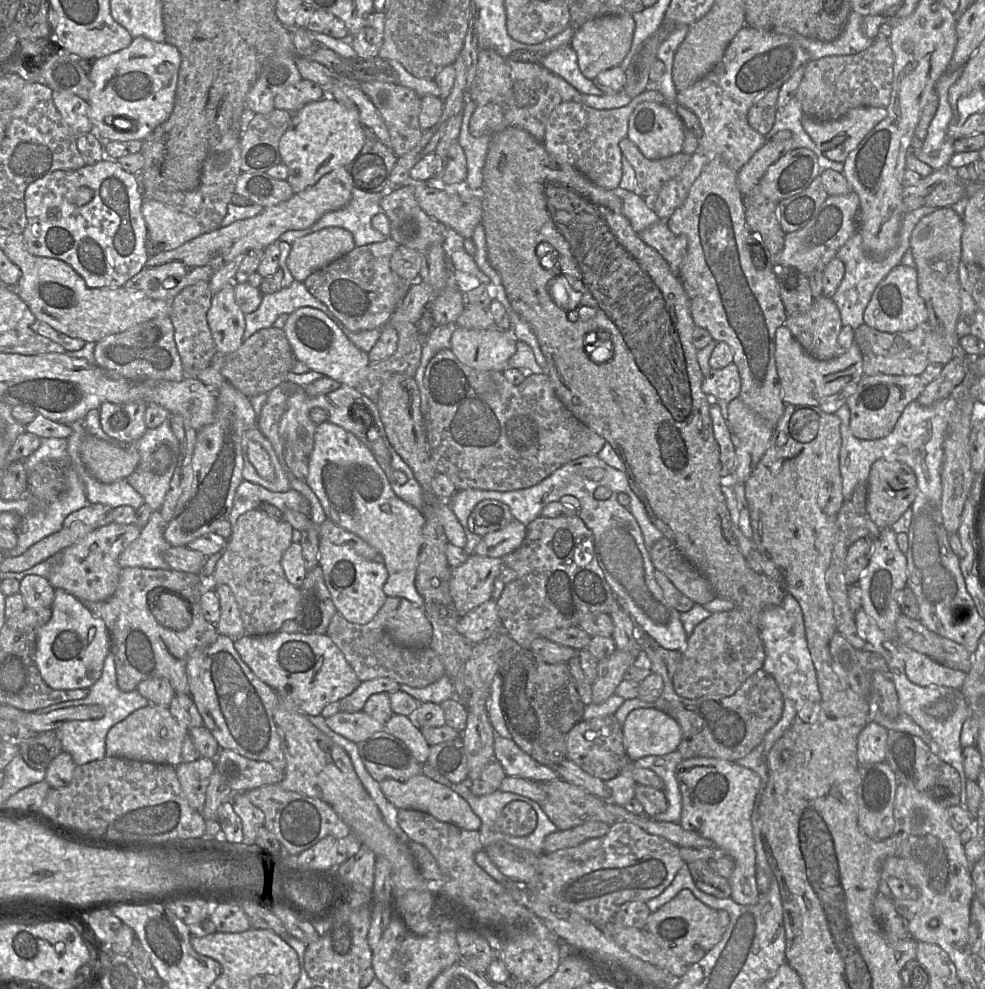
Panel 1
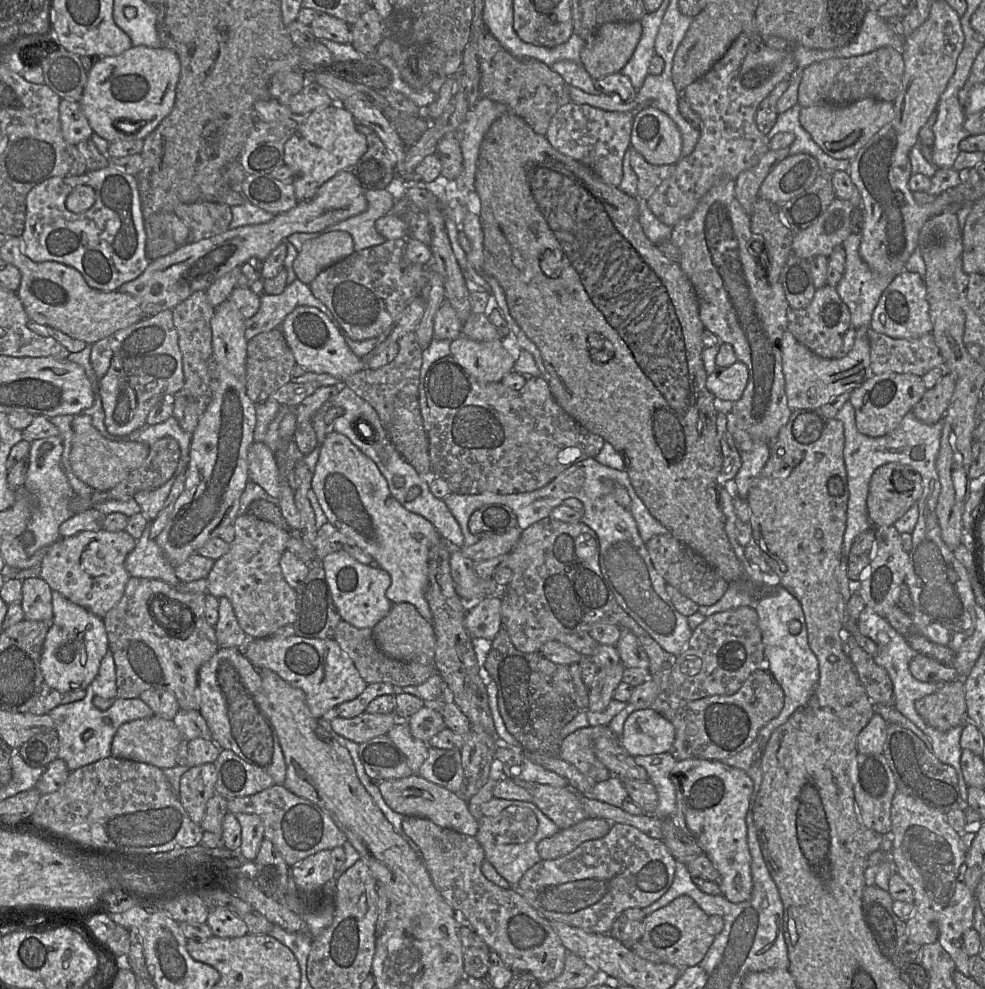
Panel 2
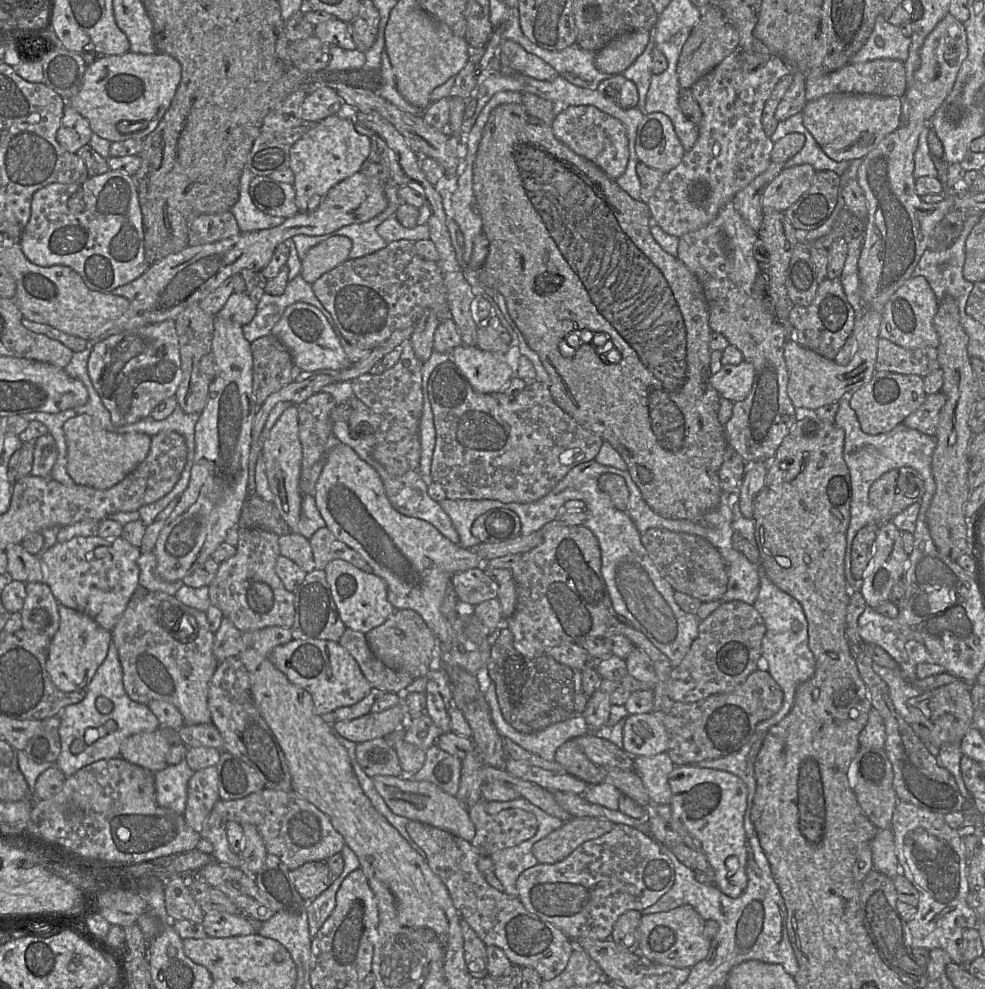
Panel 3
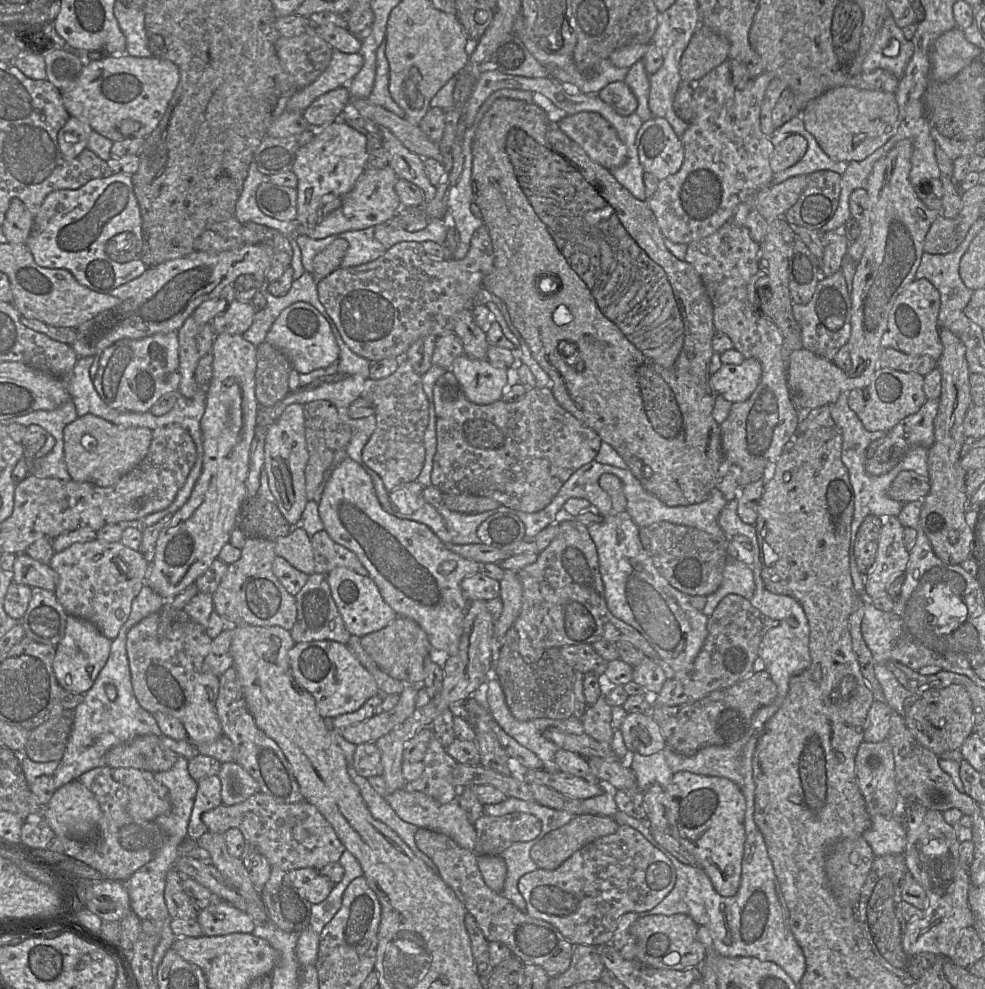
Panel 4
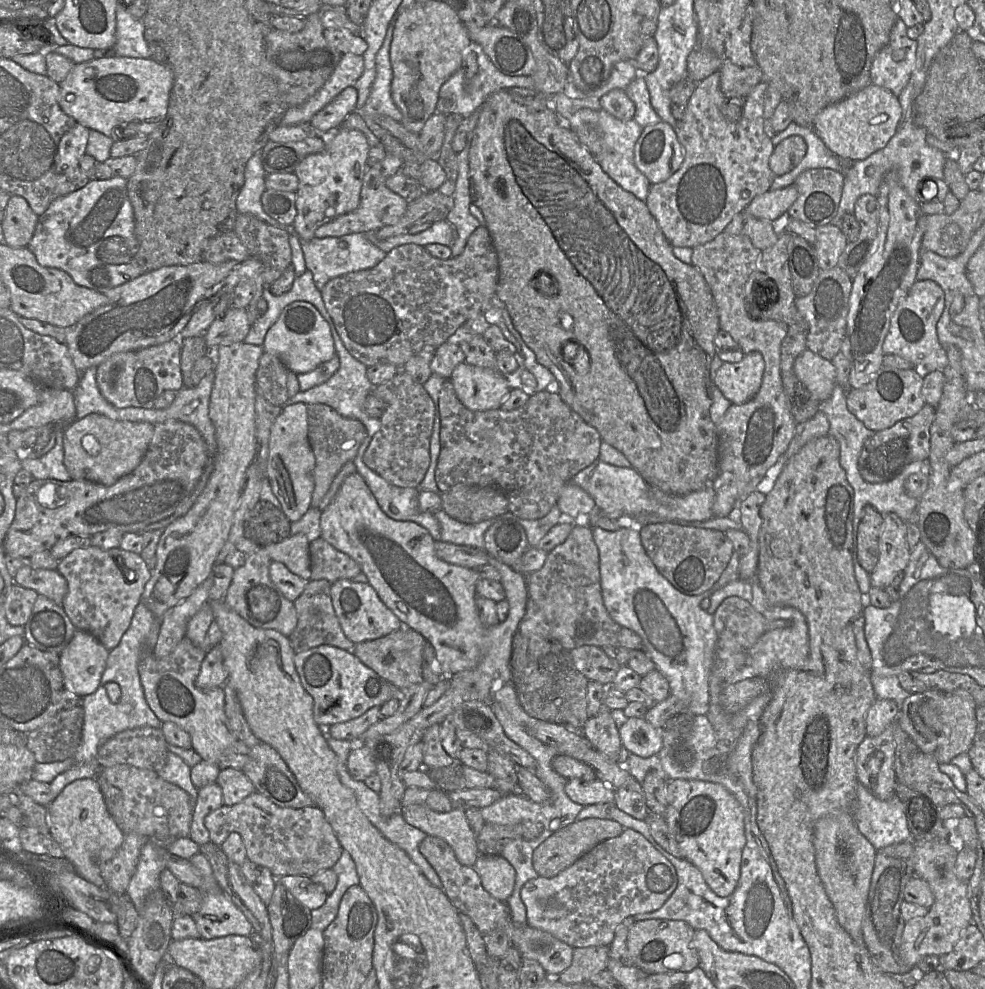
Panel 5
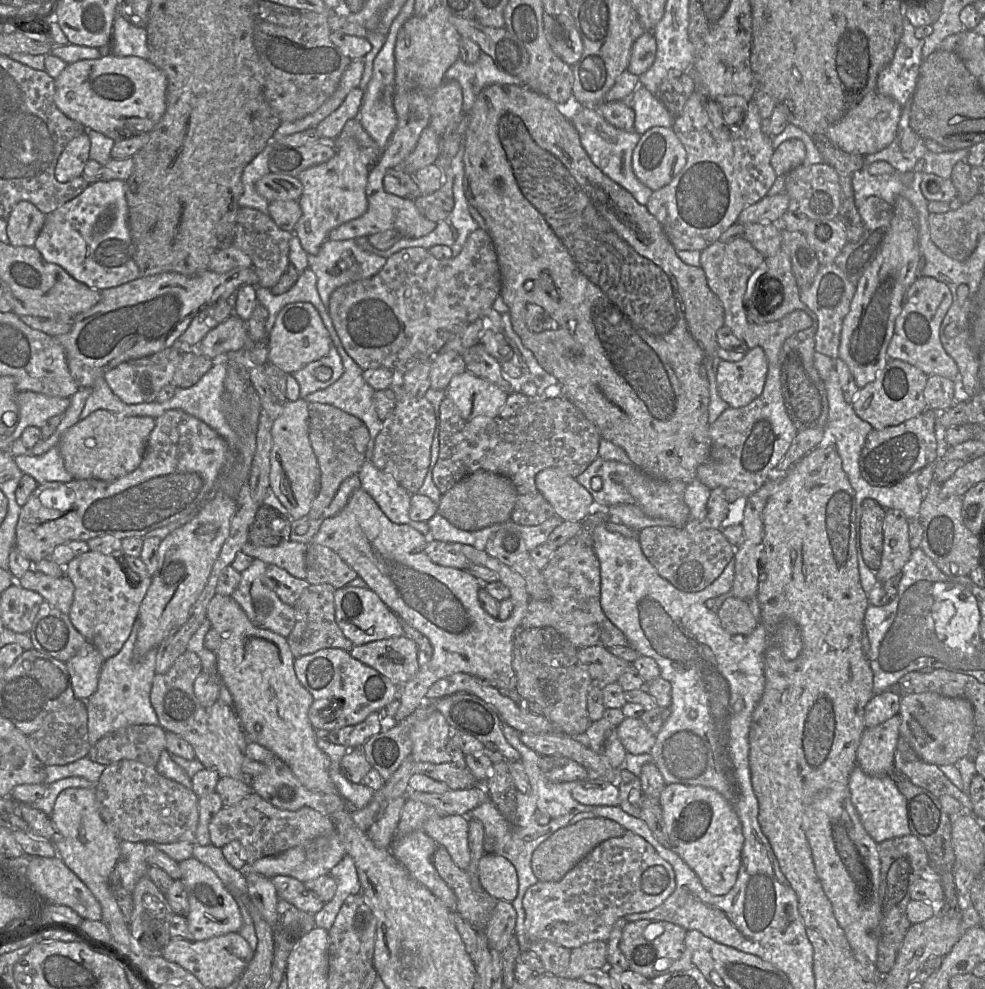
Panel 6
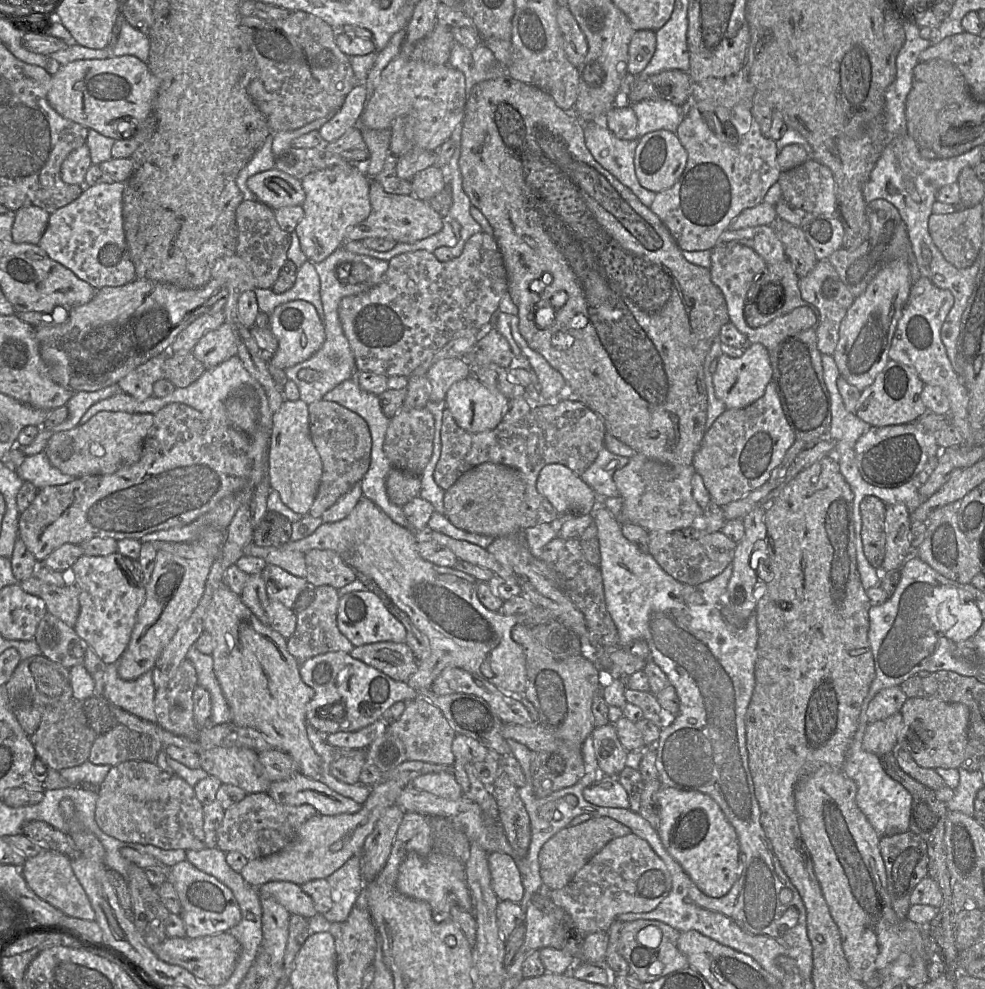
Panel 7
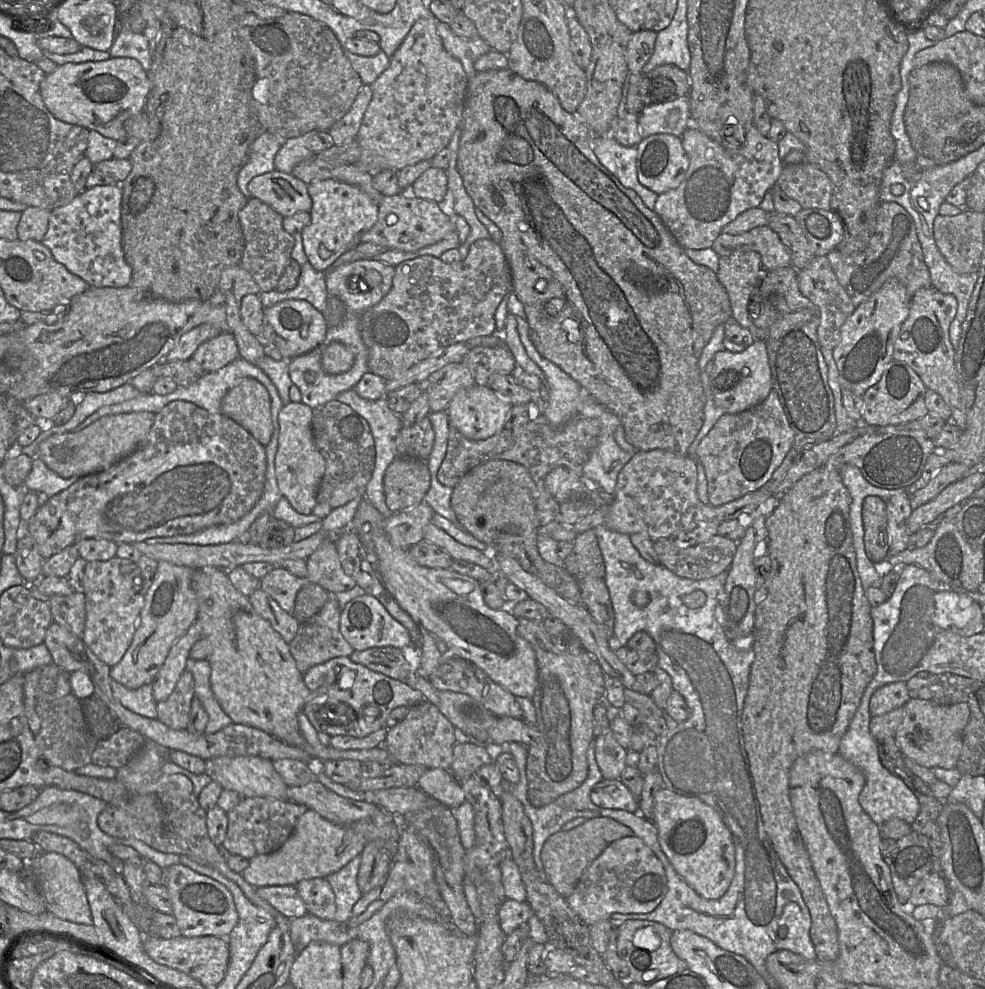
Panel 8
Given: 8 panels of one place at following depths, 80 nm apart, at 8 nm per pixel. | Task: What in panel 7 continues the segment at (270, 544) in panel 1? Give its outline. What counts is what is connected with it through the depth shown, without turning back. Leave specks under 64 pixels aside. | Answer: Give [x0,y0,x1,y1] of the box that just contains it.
[240,573,297,639]

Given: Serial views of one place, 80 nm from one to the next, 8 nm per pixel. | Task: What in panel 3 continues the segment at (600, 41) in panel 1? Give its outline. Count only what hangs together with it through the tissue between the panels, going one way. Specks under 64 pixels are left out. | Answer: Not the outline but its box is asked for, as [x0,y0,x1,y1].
[595,30,650,75]

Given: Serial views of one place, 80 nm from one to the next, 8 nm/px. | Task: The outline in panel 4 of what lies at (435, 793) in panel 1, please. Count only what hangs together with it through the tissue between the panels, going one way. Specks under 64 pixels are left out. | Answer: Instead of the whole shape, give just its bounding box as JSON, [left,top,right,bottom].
[367,775,476,851]

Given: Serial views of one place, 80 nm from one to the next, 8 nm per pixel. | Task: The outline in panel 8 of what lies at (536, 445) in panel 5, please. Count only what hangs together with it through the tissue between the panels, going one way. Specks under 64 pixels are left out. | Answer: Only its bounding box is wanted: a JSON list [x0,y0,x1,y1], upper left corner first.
[437,416,600,526]

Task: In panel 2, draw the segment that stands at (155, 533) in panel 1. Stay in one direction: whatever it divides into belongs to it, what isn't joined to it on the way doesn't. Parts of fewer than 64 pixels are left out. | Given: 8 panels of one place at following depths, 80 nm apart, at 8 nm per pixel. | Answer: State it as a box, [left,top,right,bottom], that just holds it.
[125,522,182,586]

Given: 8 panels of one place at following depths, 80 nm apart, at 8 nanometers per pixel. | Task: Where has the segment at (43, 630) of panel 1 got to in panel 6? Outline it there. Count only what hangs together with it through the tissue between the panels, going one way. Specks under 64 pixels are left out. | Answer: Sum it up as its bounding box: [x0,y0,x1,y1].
[65,642,104,701]

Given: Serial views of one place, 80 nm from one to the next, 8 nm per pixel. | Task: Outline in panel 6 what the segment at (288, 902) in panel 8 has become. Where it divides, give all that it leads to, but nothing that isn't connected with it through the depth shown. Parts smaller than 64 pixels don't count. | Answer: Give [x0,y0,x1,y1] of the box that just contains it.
[272,875,325,915]

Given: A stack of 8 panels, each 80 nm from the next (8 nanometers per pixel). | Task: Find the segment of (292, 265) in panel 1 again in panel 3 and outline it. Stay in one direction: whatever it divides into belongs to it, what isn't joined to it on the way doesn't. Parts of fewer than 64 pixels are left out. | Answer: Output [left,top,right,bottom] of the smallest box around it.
[300,235,352,284]

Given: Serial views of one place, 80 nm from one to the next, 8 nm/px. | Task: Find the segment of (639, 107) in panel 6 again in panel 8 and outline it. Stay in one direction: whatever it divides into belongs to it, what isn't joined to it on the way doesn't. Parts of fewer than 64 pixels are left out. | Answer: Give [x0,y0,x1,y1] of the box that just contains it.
[638,96,692,138]

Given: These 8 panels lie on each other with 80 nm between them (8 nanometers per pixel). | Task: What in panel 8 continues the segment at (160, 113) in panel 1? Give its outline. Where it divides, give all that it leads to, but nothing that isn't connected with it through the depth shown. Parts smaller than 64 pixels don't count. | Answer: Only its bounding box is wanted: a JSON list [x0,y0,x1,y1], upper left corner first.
[40,58,151,141]

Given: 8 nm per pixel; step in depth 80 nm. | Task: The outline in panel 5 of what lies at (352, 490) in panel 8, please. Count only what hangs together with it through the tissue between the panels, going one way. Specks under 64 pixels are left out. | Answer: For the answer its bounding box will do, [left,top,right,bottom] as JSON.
[306,404,366,508]

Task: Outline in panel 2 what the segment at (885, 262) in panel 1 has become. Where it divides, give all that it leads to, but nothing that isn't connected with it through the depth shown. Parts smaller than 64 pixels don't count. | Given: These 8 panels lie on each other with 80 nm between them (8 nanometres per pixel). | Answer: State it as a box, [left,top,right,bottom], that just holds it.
[835,233,894,328]

